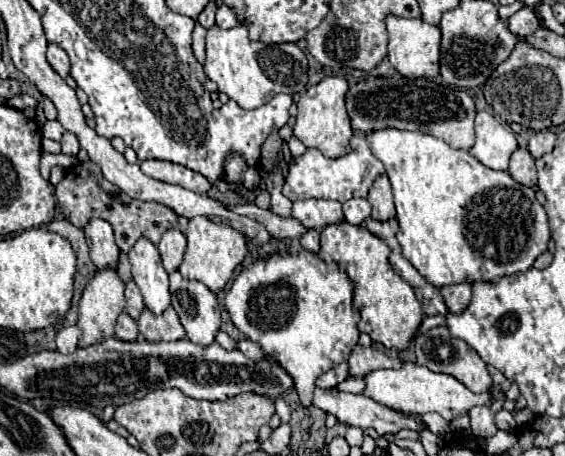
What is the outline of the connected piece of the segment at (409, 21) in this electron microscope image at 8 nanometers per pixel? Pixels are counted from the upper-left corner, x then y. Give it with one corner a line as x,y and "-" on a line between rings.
387,16
387,34
389,34
389,54
393,68
407,78
433,78
439,76
439,44
441,30
433,24
427,24
421,18
399,18

